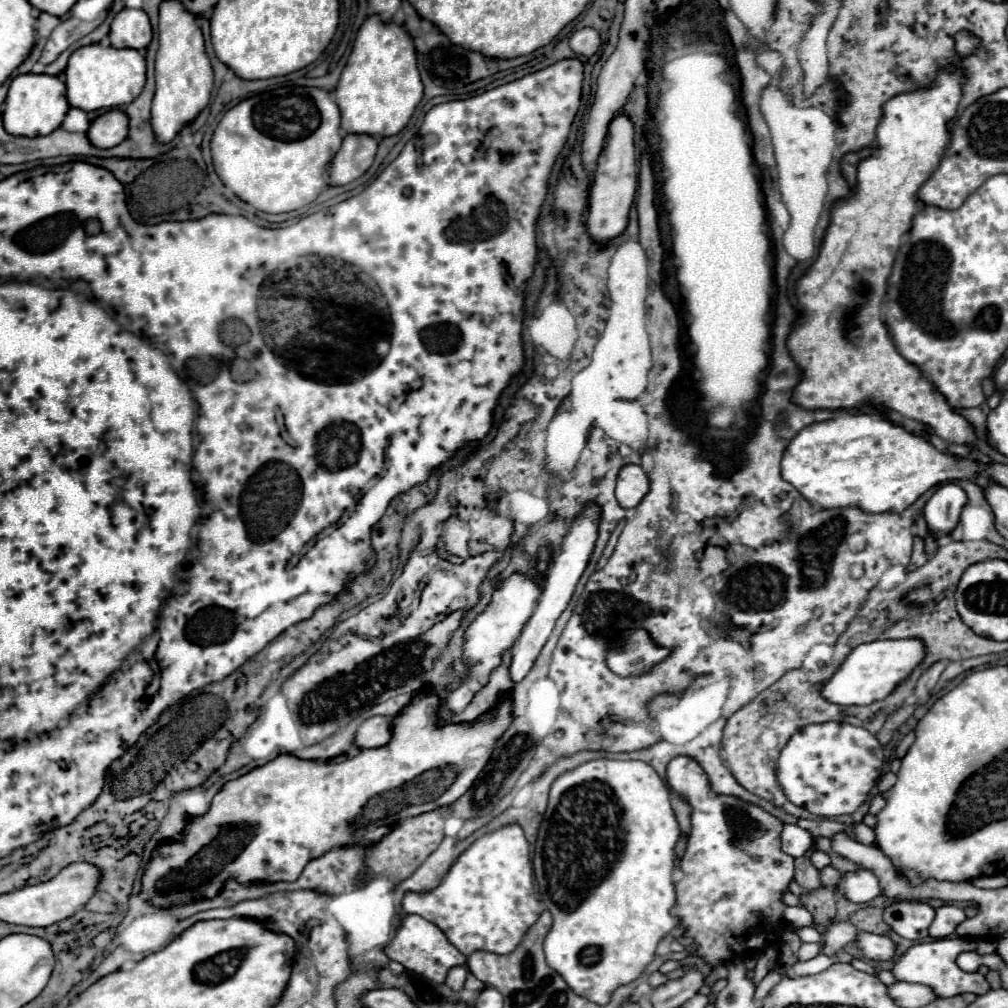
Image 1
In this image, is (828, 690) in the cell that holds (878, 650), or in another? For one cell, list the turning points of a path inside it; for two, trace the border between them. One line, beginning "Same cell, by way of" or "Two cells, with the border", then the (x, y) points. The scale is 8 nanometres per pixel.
Same cell, by way of (853, 667)

